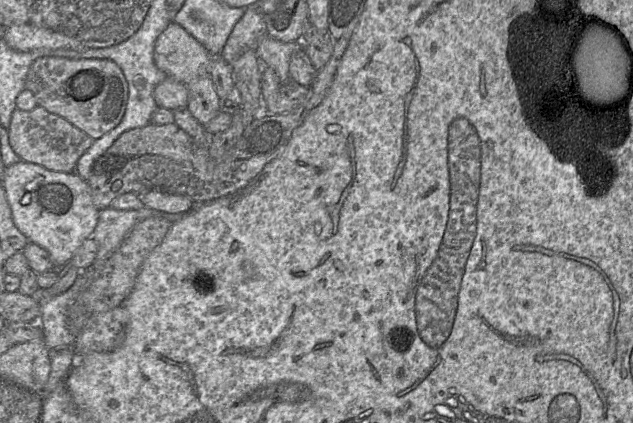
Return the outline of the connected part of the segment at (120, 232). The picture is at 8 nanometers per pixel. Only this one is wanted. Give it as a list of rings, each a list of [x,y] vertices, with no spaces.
[[[108,207],[100,211],[97,225],[90,237],[98,245],[97,257],[91,269],[95,272],[99,271],[110,255],[120,247],[133,227],[140,221],[154,216],[164,217],[174,223],[184,214],[170,214],[149,208],[120,211]]]

